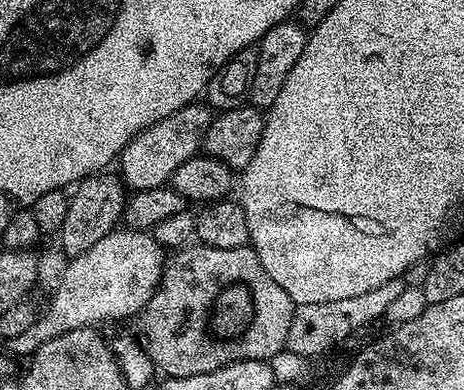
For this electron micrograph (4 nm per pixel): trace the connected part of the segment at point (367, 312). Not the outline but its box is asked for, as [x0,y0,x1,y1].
[286,278,407,357]

